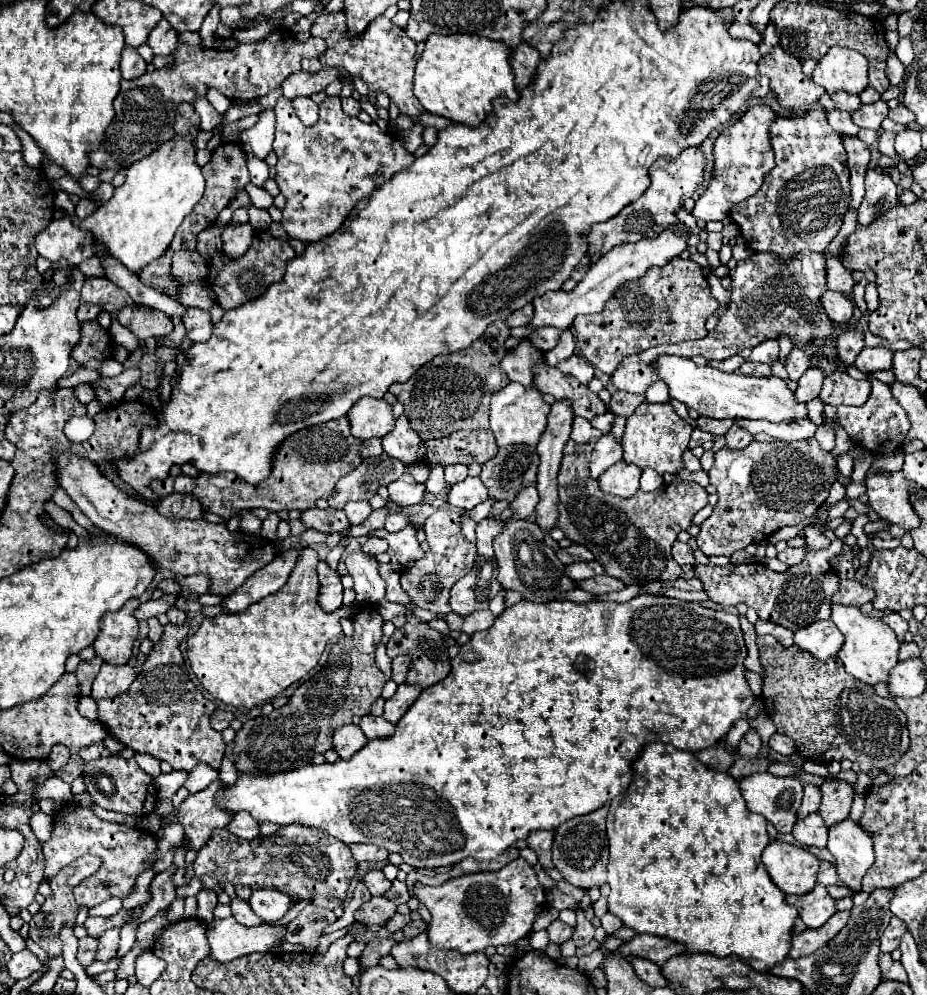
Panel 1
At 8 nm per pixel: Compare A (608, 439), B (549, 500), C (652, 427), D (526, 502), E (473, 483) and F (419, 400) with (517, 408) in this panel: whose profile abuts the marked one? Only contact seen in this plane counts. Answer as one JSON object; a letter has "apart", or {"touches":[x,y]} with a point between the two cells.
{"A":"apart","B":{"touches":[545,426]},"C":"apart","D":"apart","E":"apart","F":{"touches":[490,400]}}

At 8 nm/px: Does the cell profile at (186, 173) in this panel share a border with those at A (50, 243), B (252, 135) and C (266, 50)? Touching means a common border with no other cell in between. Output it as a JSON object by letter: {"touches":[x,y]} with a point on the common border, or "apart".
{"A":{"touches":[80,226]},"B":"apart","C":{"touches":[150,152]}}

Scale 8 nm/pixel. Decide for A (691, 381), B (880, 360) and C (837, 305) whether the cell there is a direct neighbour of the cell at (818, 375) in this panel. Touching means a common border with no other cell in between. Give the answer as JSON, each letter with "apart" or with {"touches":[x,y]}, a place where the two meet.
{"A":{"touches":[797,400]},"B":"apart","C":"apart"}

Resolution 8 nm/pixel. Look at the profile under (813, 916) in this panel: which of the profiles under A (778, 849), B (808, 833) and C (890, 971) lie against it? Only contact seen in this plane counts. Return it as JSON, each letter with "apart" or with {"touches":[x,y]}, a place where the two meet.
{"A":{"touches":[801,894]},"B":"apart","C":"apart"}

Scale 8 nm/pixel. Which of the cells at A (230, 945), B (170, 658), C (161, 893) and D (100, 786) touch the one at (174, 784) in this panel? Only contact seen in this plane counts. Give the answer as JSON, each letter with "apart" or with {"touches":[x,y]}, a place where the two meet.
{"A":"apart","B":{"touches":[181,770]},"C":"apart","D":{"touches":[156,789]}}

